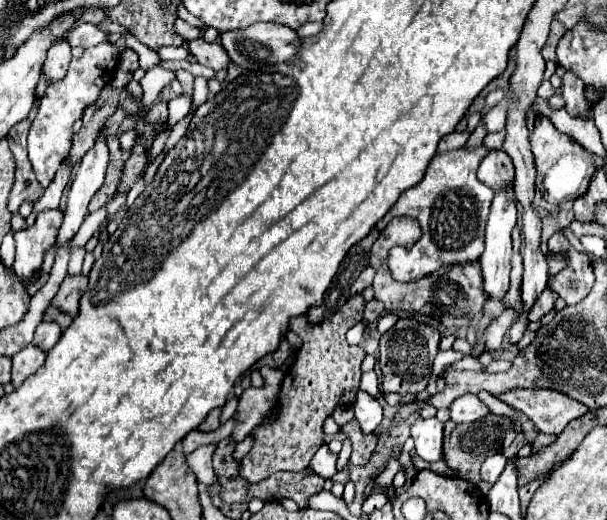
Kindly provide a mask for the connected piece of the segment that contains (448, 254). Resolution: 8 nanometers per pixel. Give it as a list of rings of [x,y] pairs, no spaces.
[[[485,145],[475,151],[467,151],[465,147],[461,147],[455,151],[437,153],[429,163],[421,183],[401,193],[399,201],[377,223],[377,229],[385,229],[393,217],[413,217],[421,225],[423,235],[411,249],[393,247],[389,251],[389,269],[397,281],[419,279],[443,265],[477,261],[481,257],[487,215],[493,199],[493,189],[481,183],[475,175],[485,153]]]

